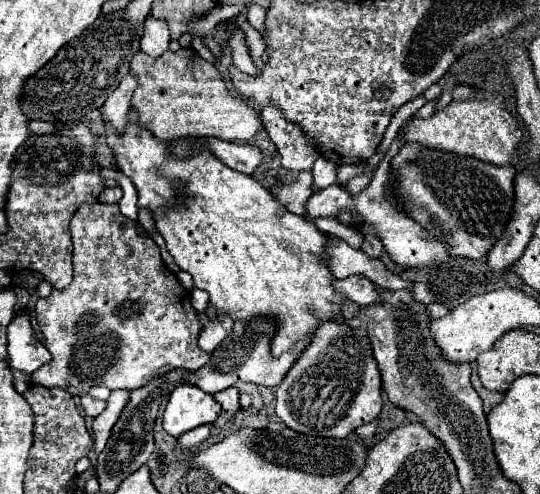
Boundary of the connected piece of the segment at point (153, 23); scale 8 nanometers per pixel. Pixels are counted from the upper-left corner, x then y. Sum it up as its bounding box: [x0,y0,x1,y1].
[141,16,171,58]

